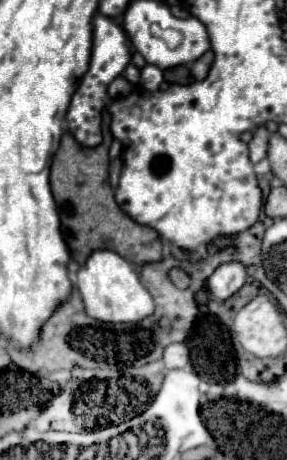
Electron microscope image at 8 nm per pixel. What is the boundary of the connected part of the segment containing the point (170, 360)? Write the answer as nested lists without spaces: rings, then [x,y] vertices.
[[[171,343],[169,347],[165,347],[163,353],[163,363],[167,369],[179,369],[189,365],[189,349],[185,343]]]

